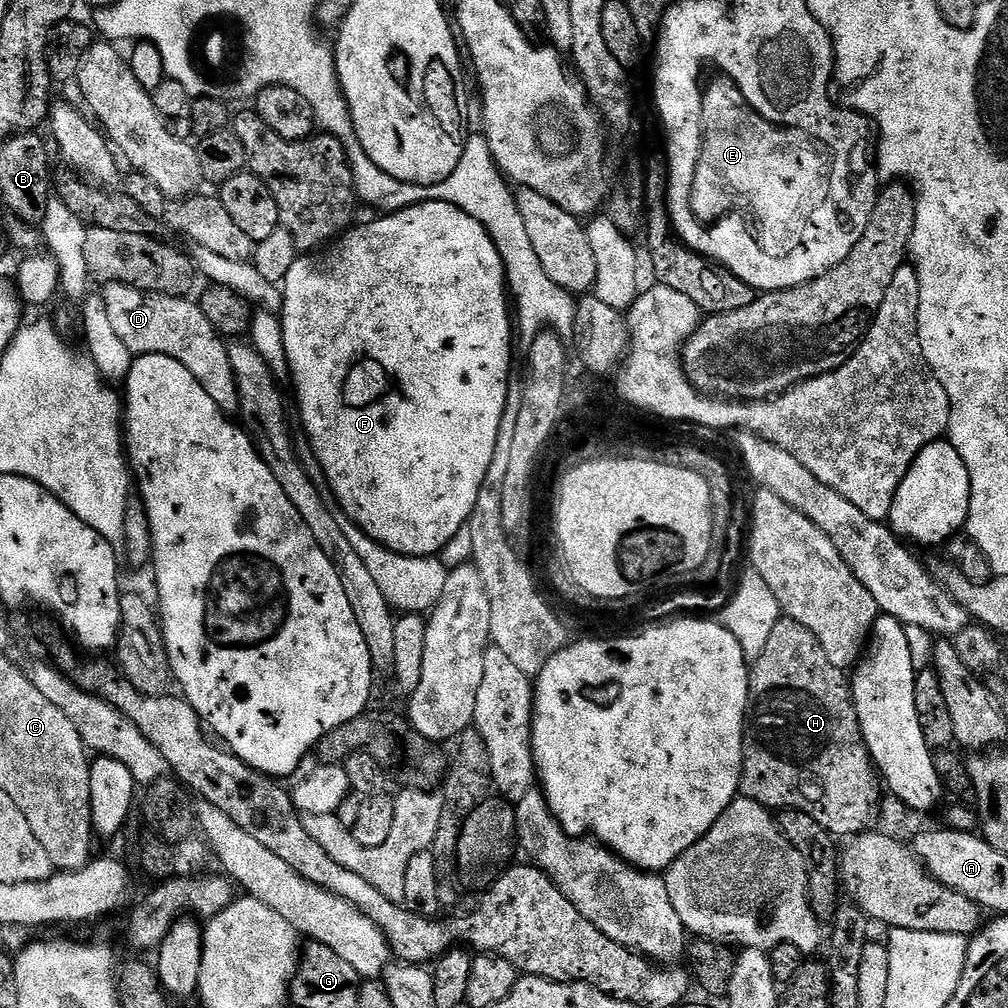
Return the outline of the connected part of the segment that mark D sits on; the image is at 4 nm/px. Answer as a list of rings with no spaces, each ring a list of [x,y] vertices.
[[[105,284],[102,288],[102,297],[106,315],[110,320],[110,327],[118,338],[122,340],[123,346],[136,356],[145,356],[146,354],[166,354],[166,358],[174,358],[174,362],[182,362],[194,378],[214,398],[214,402],[225,414],[232,414],[239,409],[240,395],[238,386],[234,378],[234,372],[230,366],[229,347],[225,344],[219,334],[210,326],[210,321],[206,319],[206,314],[202,314],[199,303],[183,296],[159,296],[157,292],[140,292],[137,288],[131,288],[125,284]]]

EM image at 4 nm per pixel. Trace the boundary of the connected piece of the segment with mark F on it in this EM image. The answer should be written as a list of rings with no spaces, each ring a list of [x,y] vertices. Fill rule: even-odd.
[[[427,200],[424,204],[403,208],[401,212],[389,212],[376,219],[380,220],[372,220],[361,228],[349,227],[335,243],[315,254],[297,255],[282,285],[284,310],[278,317],[284,332],[290,384],[296,387],[300,420],[304,423],[308,444],[340,503],[339,511],[370,539],[398,554],[436,556],[454,534],[467,525],[471,517],[478,490],[490,466],[499,423],[507,406],[512,336],[514,340],[508,277],[498,248],[494,246],[482,222],[474,222],[474,218],[465,216],[461,208],[448,200]]]

